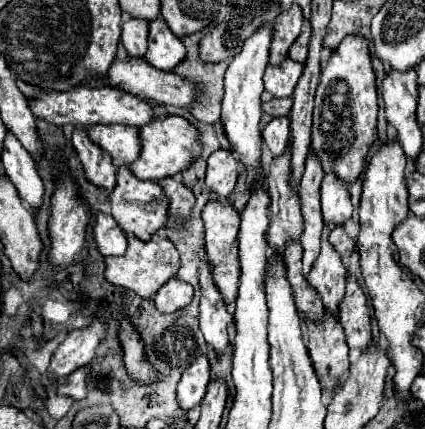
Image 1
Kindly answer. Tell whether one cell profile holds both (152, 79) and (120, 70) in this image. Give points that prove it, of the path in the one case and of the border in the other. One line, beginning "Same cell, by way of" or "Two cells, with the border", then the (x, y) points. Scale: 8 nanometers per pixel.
Same cell, by way of (143, 80)

